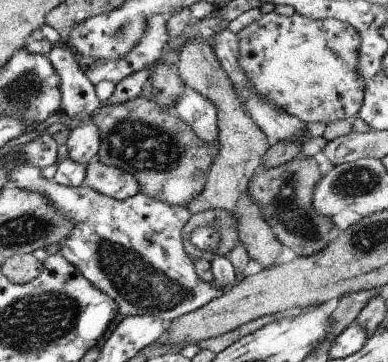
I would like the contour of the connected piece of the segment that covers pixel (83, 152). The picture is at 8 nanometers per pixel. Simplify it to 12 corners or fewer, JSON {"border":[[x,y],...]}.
{"border":[[91,119],[69,131],[68,159],[88,164],[96,158],[100,135]]}

